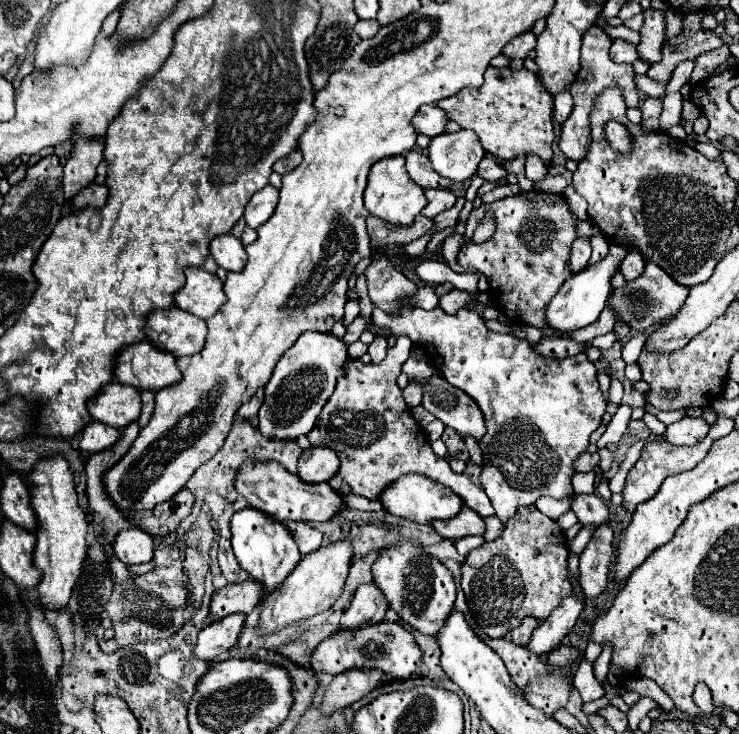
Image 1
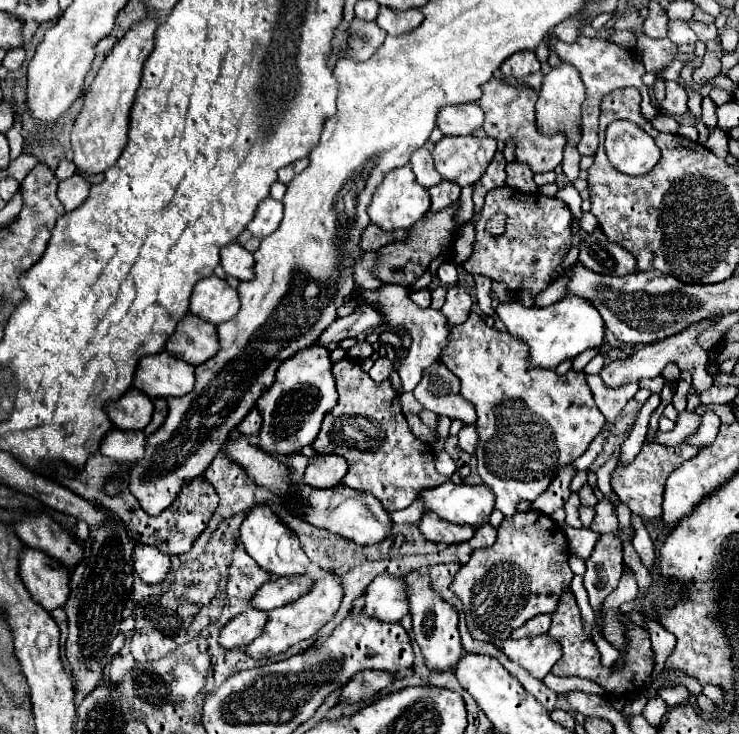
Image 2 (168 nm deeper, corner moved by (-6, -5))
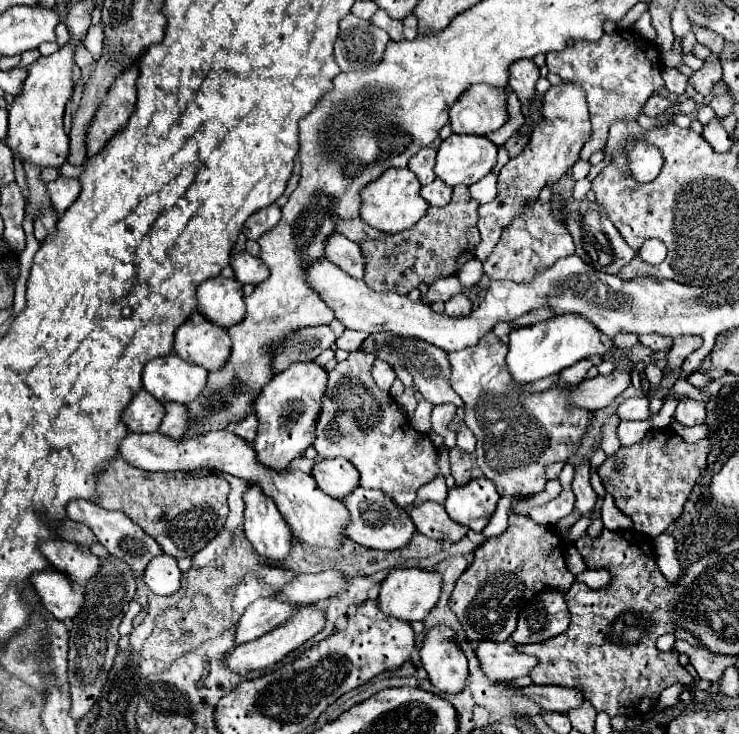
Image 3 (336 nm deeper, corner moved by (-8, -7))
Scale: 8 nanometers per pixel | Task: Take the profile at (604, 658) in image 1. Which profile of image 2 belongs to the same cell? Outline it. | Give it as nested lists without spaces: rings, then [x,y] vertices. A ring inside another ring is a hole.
[[[603,534],[593,554],[587,558],[587,572],[583,576],[583,586],[589,594],[589,602],[597,614],[599,626],[601,626],[599,620],[601,604],[617,588],[621,574],[623,574],[621,542],[613,534]]]

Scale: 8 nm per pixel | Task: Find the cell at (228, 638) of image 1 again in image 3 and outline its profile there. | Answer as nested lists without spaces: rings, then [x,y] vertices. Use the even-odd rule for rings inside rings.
[[[259,598],[247,610],[243,612],[239,624],[237,624],[237,634],[235,642],[245,644],[251,642],[273,628],[277,628],[281,622],[289,620],[297,610],[297,604],[289,604],[281,598]]]

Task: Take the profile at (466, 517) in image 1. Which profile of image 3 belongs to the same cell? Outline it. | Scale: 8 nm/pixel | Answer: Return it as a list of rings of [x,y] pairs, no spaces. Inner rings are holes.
[[[423,502],[417,506],[413,504],[409,506],[409,512],[411,512],[413,524],[417,526],[417,532],[433,540],[459,542],[469,532],[465,526],[451,522],[443,504],[437,504],[437,502]]]

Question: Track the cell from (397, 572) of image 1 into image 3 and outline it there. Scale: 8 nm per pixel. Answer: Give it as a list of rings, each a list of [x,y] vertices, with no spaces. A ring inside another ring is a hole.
[[[437,626],[429,632],[421,648],[421,662],[435,688],[443,692],[465,688],[467,658],[449,626]]]

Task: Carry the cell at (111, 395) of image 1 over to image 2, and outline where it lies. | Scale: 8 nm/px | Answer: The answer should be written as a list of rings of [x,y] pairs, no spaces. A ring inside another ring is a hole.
[[[131,388],[125,396],[115,402],[107,404],[109,418],[115,428],[119,430],[143,430],[153,416],[153,400],[137,390]]]

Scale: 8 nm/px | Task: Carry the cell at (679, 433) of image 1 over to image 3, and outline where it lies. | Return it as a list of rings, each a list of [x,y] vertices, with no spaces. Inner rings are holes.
[[[681,398],[679,406],[675,410],[675,420],[683,426],[703,424],[703,420],[705,420],[705,402],[693,400],[693,398]]]

